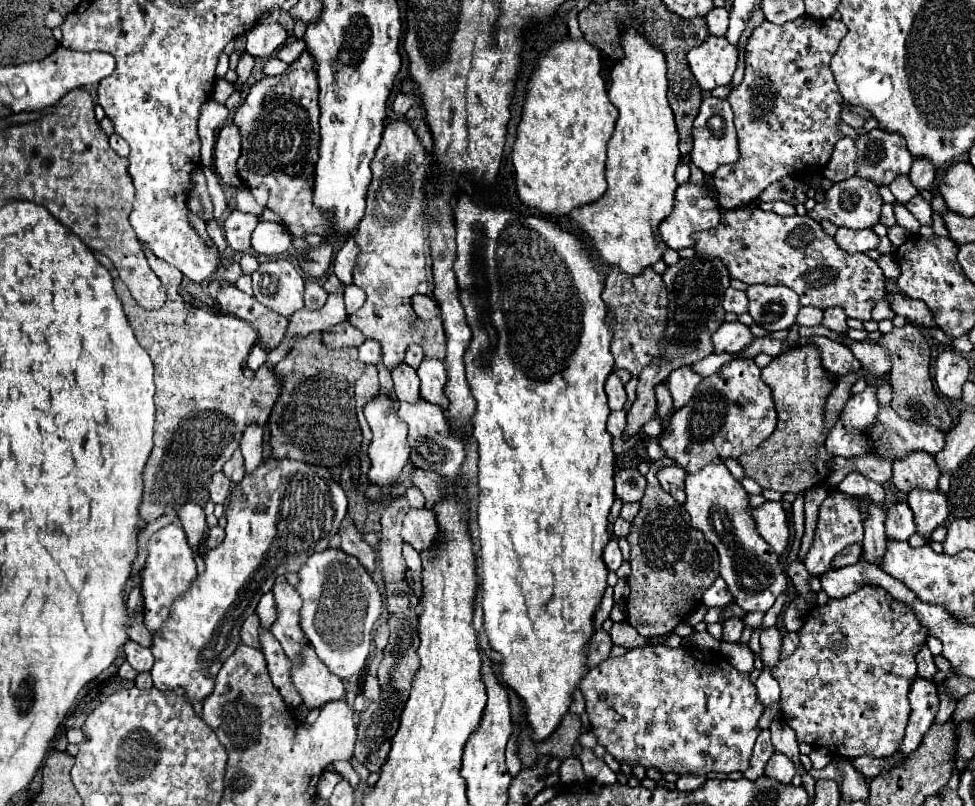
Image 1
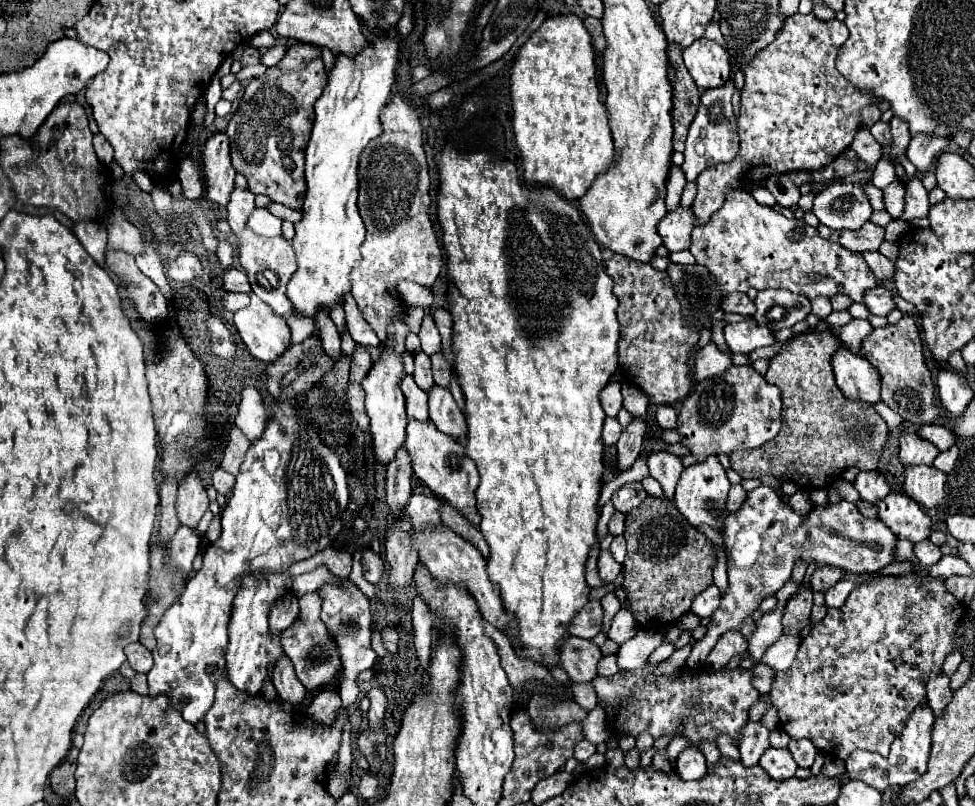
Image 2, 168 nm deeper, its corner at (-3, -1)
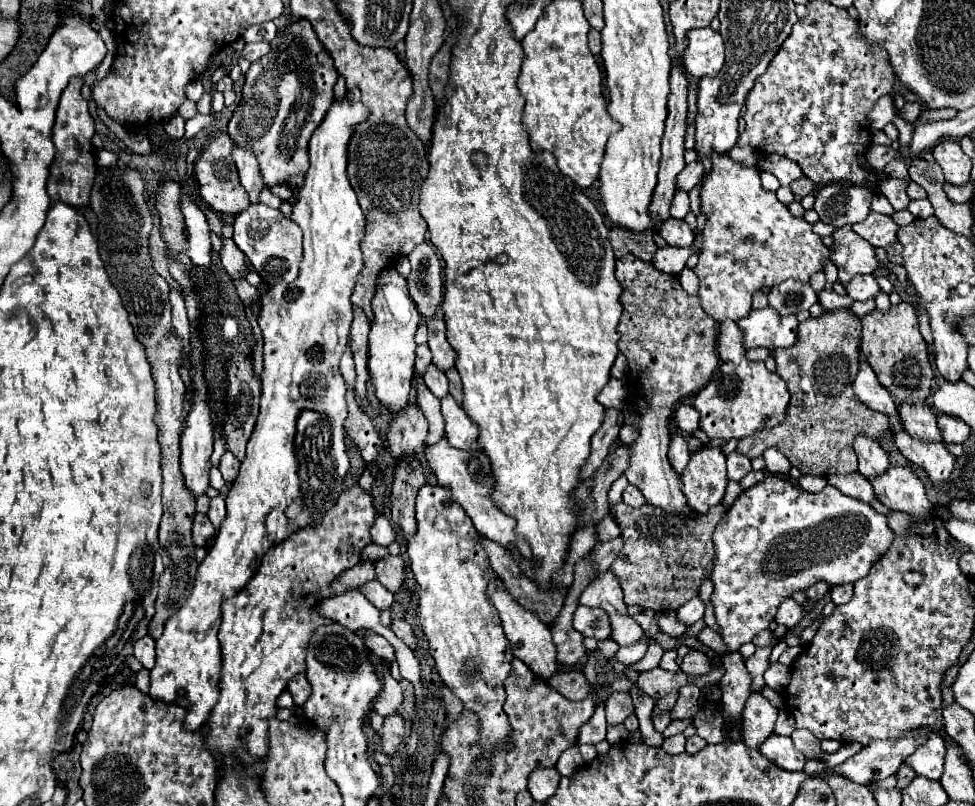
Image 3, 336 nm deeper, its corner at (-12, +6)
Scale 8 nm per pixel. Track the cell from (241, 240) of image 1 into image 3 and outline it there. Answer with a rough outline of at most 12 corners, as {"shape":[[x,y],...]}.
{"shape":[[234,144],[232,158],[240,182],[258,202],[262,190],[260,166],[254,152]]}

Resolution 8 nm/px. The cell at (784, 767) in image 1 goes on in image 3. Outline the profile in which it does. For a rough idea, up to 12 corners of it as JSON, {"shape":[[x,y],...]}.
{"shape":[[770,734],[758,748],[778,768],[798,772],[806,756],[790,736]]}

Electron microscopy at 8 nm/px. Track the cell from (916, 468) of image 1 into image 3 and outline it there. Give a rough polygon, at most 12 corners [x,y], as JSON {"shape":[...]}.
{"shape":[[928,400],[900,402],[898,414],[912,436],[942,442]]}

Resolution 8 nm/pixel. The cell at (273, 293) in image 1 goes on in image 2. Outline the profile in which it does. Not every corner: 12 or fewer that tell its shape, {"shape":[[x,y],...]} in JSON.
{"shape":[[237,235],[237,259],[253,293],[281,317],[297,269],[291,243]]}

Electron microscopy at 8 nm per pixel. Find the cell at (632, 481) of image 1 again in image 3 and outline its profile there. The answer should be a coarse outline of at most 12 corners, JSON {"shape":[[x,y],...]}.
{"shape":[[632,484],[624,490],[622,500],[632,508],[644,504],[642,492]]}

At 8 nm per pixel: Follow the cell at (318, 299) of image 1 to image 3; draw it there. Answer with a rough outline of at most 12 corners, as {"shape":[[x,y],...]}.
{"shape":[[348,392],[346,432],[370,464],[382,446],[378,432]]}

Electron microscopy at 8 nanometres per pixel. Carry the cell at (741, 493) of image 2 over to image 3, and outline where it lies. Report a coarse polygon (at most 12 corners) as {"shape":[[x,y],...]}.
{"shape":[[728,482],[722,506],[728,506],[738,498],[742,488],[738,482]]}

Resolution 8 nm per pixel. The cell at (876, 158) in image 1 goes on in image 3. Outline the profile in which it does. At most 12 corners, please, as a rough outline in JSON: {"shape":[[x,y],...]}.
{"shape":[[906,102],[898,114],[906,122],[916,122],[922,106]]}

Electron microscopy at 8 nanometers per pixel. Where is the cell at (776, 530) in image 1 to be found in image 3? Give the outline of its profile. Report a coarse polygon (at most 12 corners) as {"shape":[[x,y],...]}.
{"shape":[[768,476],[718,522],[730,650],[818,580],[854,584],[894,534],[872,506]]}

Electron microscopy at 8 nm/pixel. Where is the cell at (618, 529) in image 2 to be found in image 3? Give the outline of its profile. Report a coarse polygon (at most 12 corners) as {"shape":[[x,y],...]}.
{"shape":[[606,516],[596,526],[598,542],[620,536],[618,524],[612,516]]}

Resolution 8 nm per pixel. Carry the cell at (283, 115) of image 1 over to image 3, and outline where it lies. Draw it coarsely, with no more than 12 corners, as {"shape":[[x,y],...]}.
{"shape":[[308,20],[280,28],[228,122],[264,184],[302,186],[338,72]]}

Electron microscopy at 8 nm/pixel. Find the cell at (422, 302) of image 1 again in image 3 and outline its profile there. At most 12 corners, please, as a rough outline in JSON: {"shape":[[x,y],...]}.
{"shape":[[428,320],[434,366],[454,368],[456,352],[446,340],[444,320]]}

